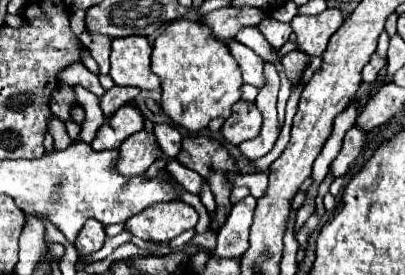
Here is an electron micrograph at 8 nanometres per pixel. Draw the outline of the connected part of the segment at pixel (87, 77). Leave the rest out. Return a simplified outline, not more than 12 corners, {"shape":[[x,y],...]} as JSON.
{"shape":[[81,62],[59,70],[59,82],[69,86],[81,84],[101,96],[105,90],[97,74]]}

